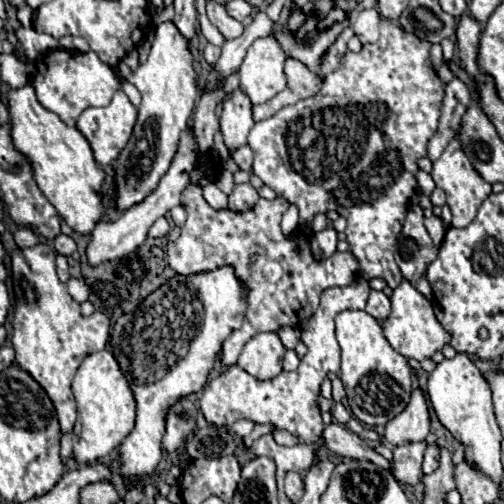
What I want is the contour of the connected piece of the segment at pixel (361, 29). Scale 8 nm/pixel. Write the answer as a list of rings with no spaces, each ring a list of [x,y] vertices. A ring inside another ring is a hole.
[[[368,8],[358,14],[356,22],[352,24],[352,30],[358,36],[358,40],[366,44],[378,40],[378,26],[380,26],[380,14],[374,8]]]

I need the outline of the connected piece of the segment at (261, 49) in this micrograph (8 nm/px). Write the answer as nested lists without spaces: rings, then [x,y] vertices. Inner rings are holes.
[[[274,34],[258,38],[240,66],[240,88],[248,94],[252,104],[262,104],[274,98],[284,86],[286,54]]]

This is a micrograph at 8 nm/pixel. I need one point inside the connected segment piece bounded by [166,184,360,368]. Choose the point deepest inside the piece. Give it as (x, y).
(283, 281)

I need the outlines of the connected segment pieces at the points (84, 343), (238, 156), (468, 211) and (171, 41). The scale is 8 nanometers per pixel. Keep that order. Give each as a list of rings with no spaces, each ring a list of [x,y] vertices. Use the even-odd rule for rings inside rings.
[[[48,244],[12,252],[12,282],[14,282],[14,334],[12,346],[16,350],[18,366],[28,372],[50,396],[62,434],[70,434],[76,422],[76,402],[70,392],[72,378],[80,362],[98,350],[104,350],[110,338],[110,320],[96,310],[92,316],[80,314],[80,304],[68,294],[68,286],[60,282],[54,268],[56,252]]]
[[[247,144],[238,148],[232,155],[232,158],[241,170],[251,171],[253,164],[253,152]]]
[[[460,130],[456,132],[456,136],[446,146],[446,150],[440,156],[440,160],[434,162],[430,176],[436,182],[436,186],[446,192],[446,202],[448,202],[448,206],[452,210],[452,226],[468,226],[474,220],[474,216],[476,216],[480,204],[484,202],[484,198],[492,192],[492,186],[470,164],[458,134],[460,134]]]
[[[174,22],[158,24],[152,50],[144,64],[132,70],[122,61],[116,68],[120,78],[134,84],[142,94],[134,134],[126,144],[126,148],[122,150],[116,166],[116,186],[118,186],[116,204],[118,210],[128,210],[130,206],[142,202],[158,186],[158,180],[168,172],[170,162],[178,150],[180,134],[188,128],[198,86],[196,86],[196,70],[190,42],[176,28]]]

